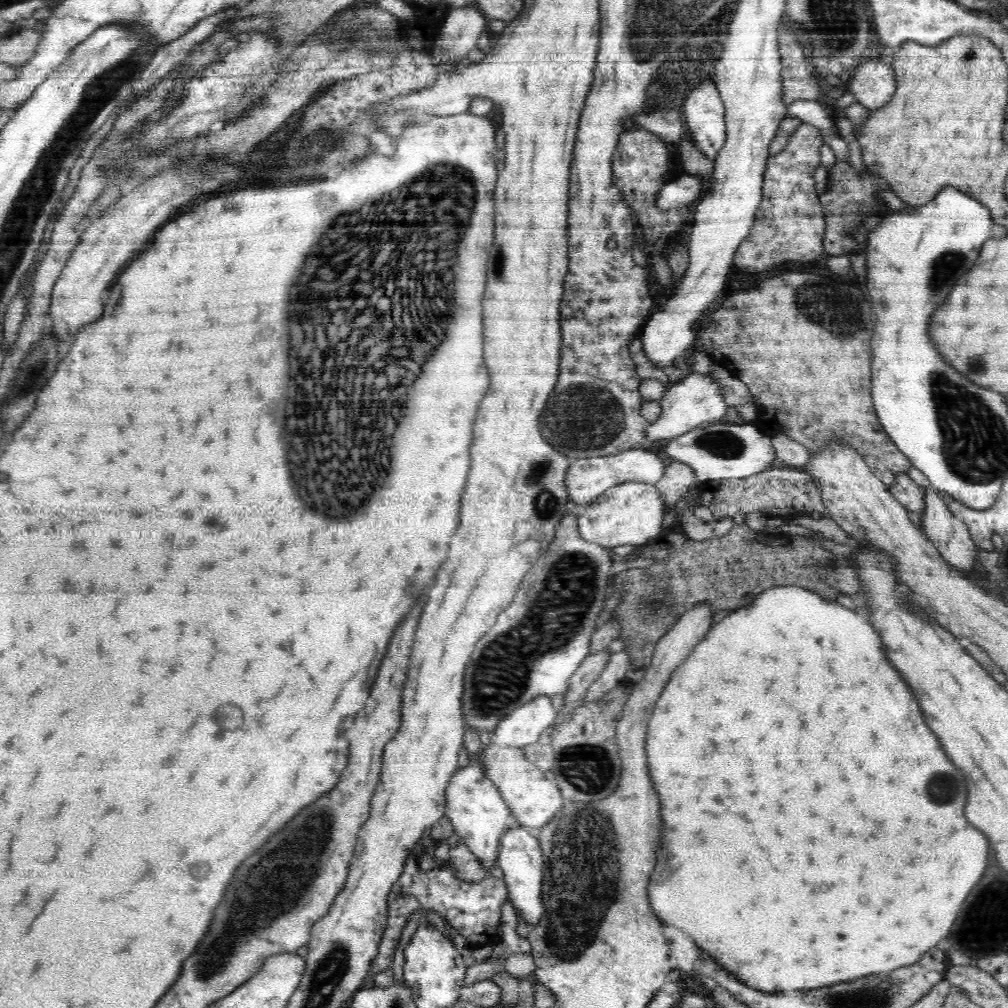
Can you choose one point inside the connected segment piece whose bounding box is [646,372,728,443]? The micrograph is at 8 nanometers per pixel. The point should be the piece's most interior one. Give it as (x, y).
(696, 398)

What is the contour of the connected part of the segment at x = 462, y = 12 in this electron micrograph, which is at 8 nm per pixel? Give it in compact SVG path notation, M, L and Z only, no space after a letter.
M478 8L450 9L444 17L442 26L443 43L441 50L450 60L460 61L476 48L476 42L483 30L486 30L486 18Z

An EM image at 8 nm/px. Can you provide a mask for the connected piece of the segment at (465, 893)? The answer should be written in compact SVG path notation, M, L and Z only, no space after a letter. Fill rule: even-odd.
M416 854L408 855L403 871L388 893L388 916L386 928L382 933L382 941L380 941L380 950L378 950L378 956L372 960L372 970L368 972L370 976L367 976L362 988L367 988L372 984L375 974L391 968L402 930L406 922L410 920L410 914L418 912L417 908L421 908L422 914L436 912L470 944L479 944L482 941L492 941L497 938L496 929L501 917L500 907L506 899L508 899L508 889L498 873L482 878L480 882L464 882L455 877L453 868L447 862L429 871L424 871L416 860ZM444 865L448 865L448 868L444 868ZM400 893L404 893L402 898L400 898Z

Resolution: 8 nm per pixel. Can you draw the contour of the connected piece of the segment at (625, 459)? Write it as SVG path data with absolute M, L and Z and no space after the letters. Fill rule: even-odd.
M639 448L628 449L616 455L572 460L565 480L568 498L576 504L586 506L610 488L623 483L640 482L655 486L663 477L665 469L666 464L658 454Z

